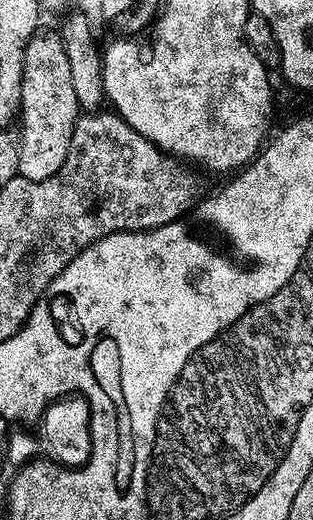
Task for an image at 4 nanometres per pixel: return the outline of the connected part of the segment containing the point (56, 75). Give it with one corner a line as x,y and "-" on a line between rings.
59,33
33,34
32,39
26,44
20,85
18,129
22,136
22,160
19,177
41,182
54,176
54,172
62,168
70,148
74,124
81,113
81,106
74,96
66,49
63,48
63,40

